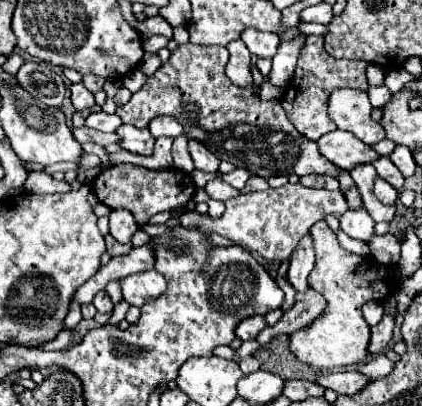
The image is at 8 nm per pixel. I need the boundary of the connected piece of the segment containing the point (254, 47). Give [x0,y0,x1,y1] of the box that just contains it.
[241,29,279,59]

